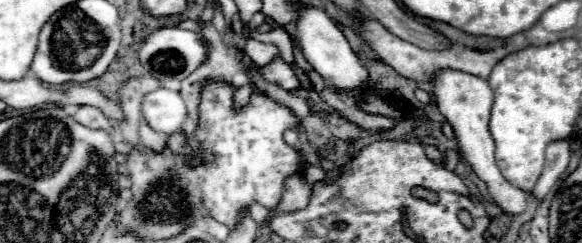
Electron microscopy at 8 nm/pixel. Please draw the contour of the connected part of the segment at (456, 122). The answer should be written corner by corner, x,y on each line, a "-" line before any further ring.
443,70
435,74
435,82
431,84
435,90
435,102
439,106
439,112
447,118
447,122
453,126
459,148
463,158
467,160
467,164
473,168
473,172
485,182
493,202
505,212
505,214
521,214
527,206
527,194
523,190
519,190
517,186
509,184
503,174
499,172
499,168
495,166
495,142
489,134
489,112
491,112
491,104
493,104
493,92
487,86
487,80
465,74
465,72
457,72
457,70

